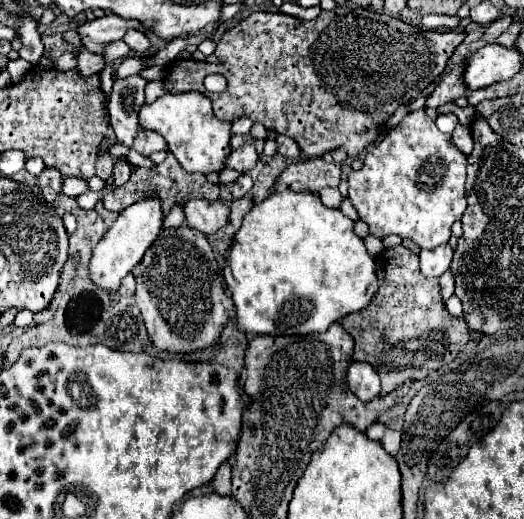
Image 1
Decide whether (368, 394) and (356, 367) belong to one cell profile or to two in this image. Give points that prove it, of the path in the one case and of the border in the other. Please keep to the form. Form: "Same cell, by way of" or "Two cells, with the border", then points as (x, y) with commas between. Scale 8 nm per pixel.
Same cell, by way of (366, 394), (363, 382), (365, 374)

